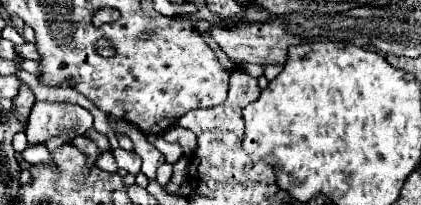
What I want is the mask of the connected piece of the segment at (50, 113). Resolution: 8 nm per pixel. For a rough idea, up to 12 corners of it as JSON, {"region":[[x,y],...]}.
{"region":[[36,102],[28,144],[72,142],[92,128],[76,104]]}

